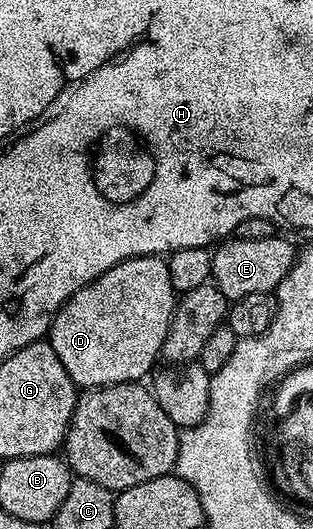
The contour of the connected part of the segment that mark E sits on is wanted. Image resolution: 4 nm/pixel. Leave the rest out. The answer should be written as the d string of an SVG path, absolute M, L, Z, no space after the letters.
M282 234L251 240L227 238L213 249L210 274L213 283L226 295L227 301L233 302L248 294L273 293L294 265L295 259L296 248L293 248Z

